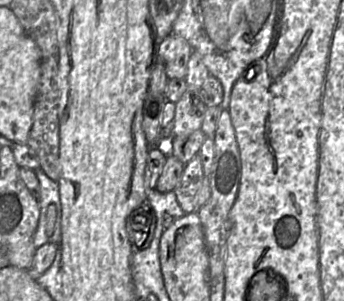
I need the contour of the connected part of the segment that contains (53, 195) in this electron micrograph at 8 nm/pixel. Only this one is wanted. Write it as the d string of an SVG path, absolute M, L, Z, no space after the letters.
M42 169L34 170L39 180L38 203L40 215L33 235L33 244L38 249L46 243L61 241L61 202L58 181L50 179Z

